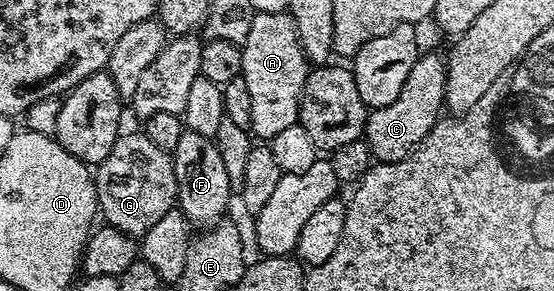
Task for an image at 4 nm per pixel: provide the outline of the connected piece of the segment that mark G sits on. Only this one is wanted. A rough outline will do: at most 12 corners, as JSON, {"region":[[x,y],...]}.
{"region":[[118,135],[96,168],[100,218],[145,235],[177,203],[173,156]]}

